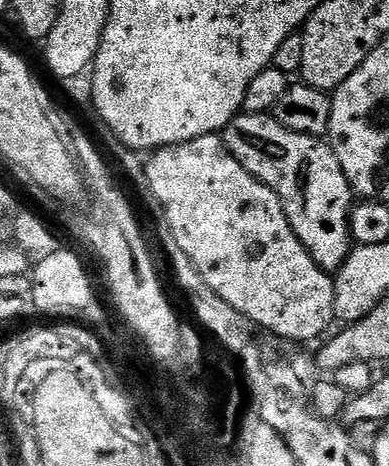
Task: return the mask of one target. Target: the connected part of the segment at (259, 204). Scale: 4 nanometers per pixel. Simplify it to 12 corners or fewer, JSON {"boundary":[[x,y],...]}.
{"boundary":[[218,135],[159,147],[148,185],[233,309],[321,340],[335,280]]}

